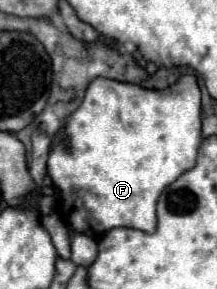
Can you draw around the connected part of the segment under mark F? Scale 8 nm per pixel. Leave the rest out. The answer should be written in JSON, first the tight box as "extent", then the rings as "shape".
{"extent":[47,74,201,238],"shape":[[[183,74],[165,90],[147,90],[131,82],[95,78],[85,92],[83,104],[67,118],[65,142],[69,148],[57,144],[47,160],[47,174],[60,191],[61,199],[68,198],[71,204],[65,222],[93,238],[101,238],[117,226],[155,232],[157,198],[171,182],[197,164],[201,140],[201,90],[195,76]]]}

